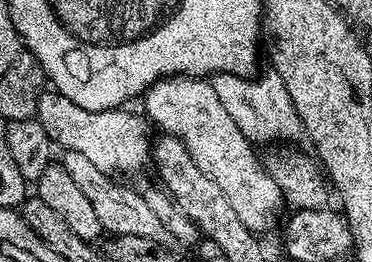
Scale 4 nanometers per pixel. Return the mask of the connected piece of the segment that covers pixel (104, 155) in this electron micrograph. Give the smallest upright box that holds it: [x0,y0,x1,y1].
[34,89,150,173]

